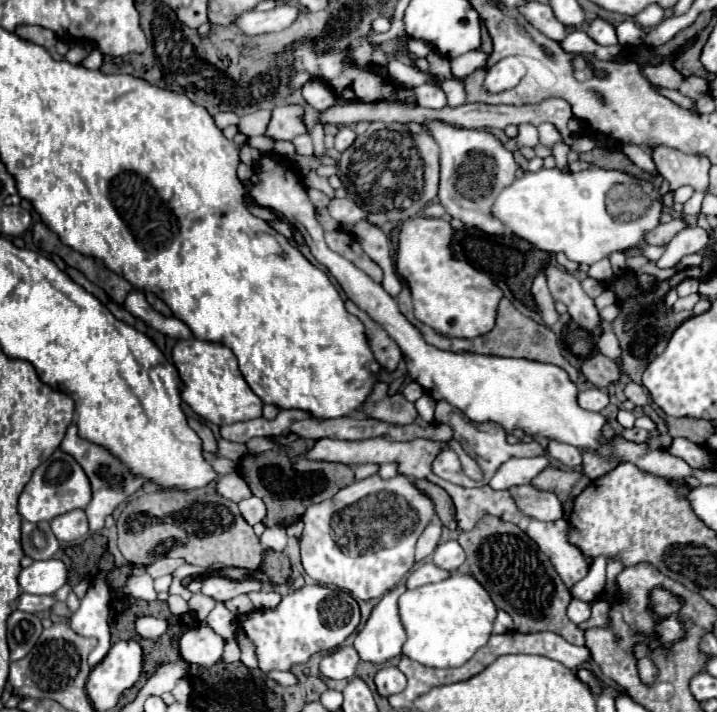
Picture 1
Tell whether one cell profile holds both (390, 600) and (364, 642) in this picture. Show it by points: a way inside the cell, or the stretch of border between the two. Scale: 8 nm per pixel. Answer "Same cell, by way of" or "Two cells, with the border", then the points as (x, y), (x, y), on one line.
Same cell, by way of (378, 622)

